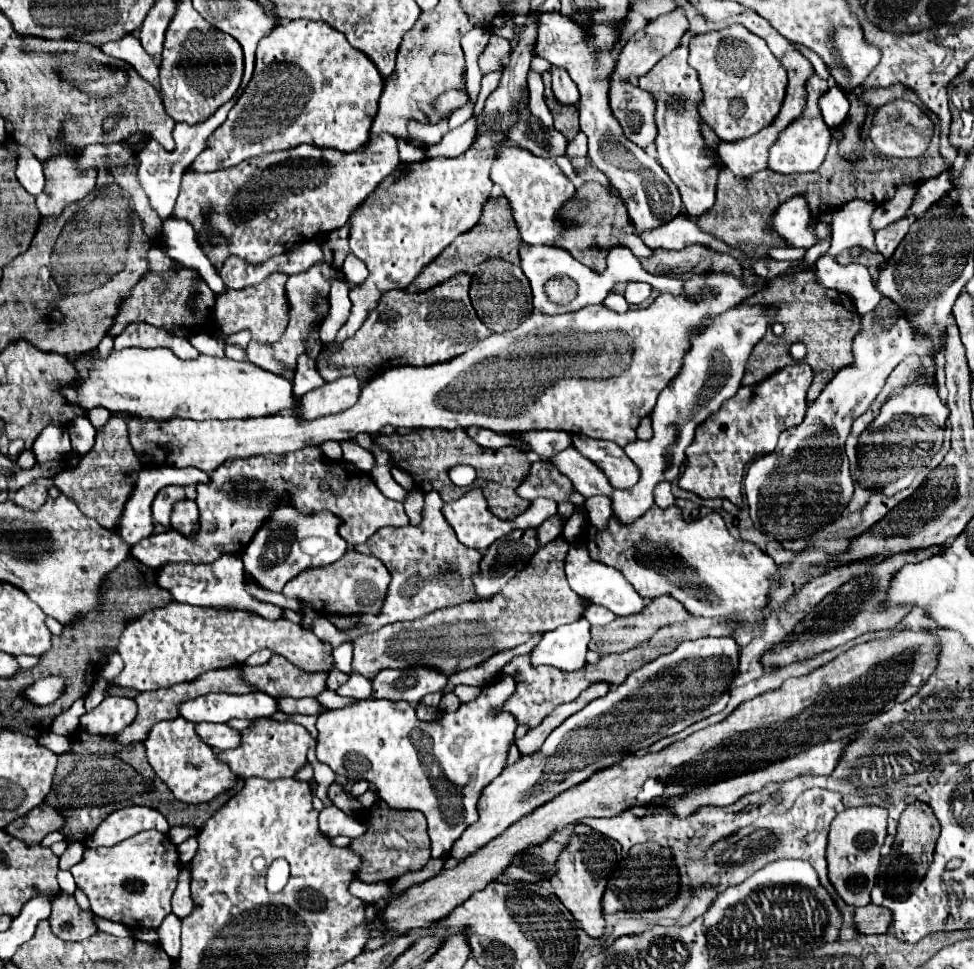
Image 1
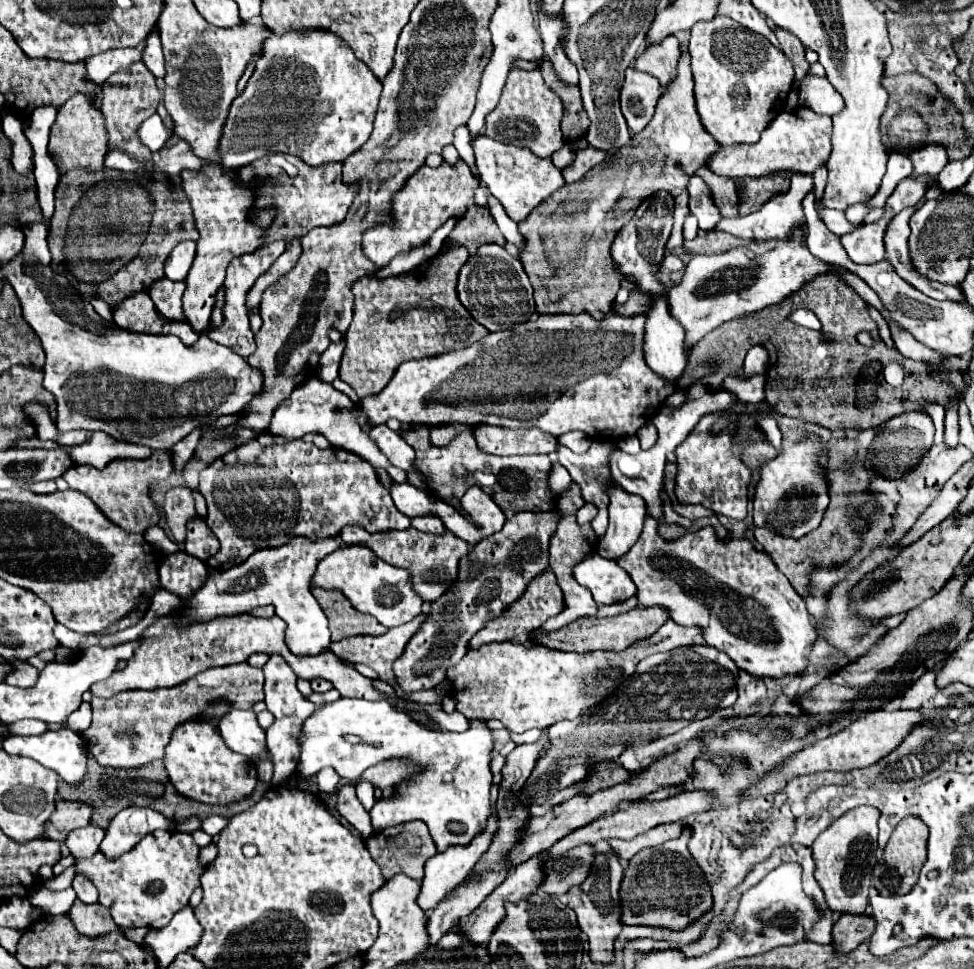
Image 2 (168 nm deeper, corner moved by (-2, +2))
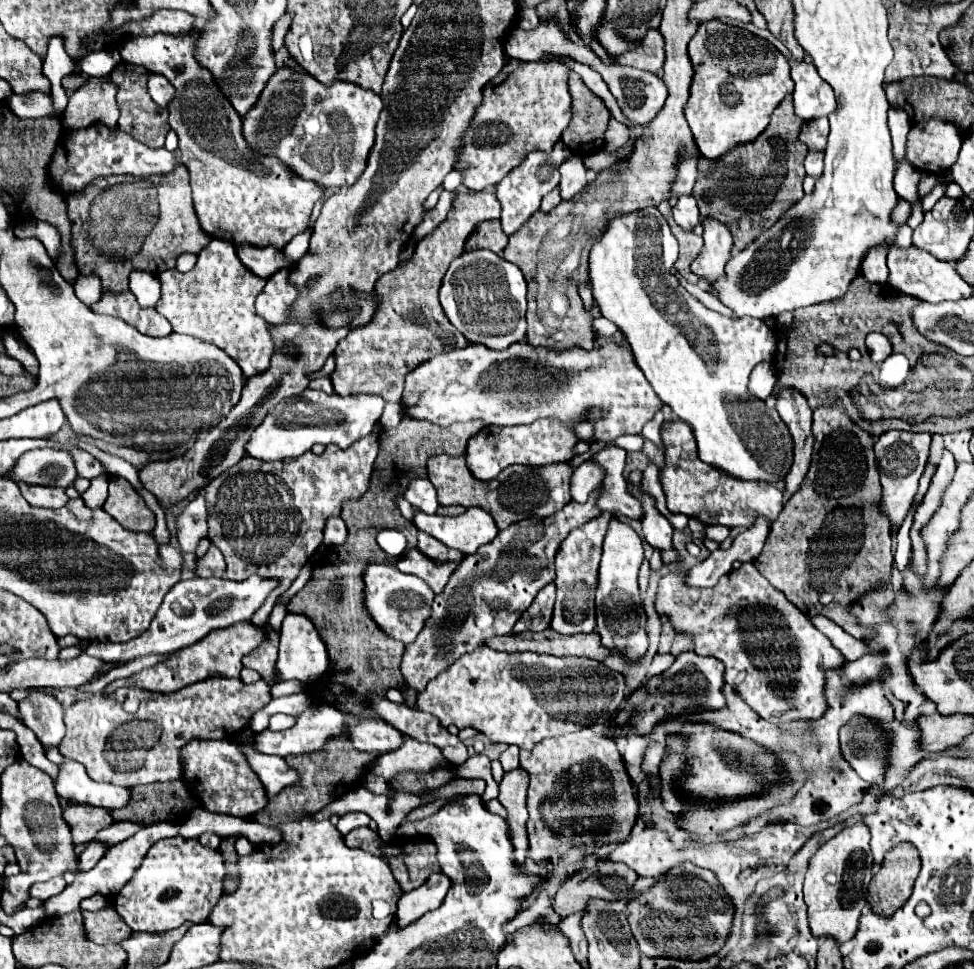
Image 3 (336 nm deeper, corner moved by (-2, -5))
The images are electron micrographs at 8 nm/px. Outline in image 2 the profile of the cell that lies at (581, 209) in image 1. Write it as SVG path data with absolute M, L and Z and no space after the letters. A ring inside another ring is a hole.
M682 41L678 73L664 87L652 121L640 133L634 133L630 143L614 155L614 163L622 163L622 167L606 167L602 169L604 173L592 181L564 185L518 223L518 231L526 241L526 247L520 251L520 261L530 277L536 311L540 315L590 313L594 319L604 319L606 313L612 311L622 283L622 279L610 271L610 243L614 241L614 231L634 215L644 199L660 191L682 191L688 185L688 177L706 165L706 157L720 149L710 135L702 131L692 89L688 43ZM634 157L640 159L626 167L626 159Z

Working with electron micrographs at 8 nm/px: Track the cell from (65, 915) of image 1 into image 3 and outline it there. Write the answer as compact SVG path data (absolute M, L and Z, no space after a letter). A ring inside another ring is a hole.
M104 908L98 912L84 912L84 930L86 936L96 944L110 944L126 940L132 930L122 922L122 918L114 912L114 908Z

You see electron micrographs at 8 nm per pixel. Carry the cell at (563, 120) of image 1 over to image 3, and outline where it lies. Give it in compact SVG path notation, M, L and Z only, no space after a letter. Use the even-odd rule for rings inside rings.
M570 72L568 90L572 96L572 120L562 132L562 142L576 156L592 156L604 146L604 130L610 120L610 110L574 72Z

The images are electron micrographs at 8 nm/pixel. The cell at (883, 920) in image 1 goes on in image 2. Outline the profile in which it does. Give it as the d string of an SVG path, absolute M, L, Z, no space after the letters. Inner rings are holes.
M840 915L832 925L832 945L836 953L850 953L874 931L874 921L866 915Z

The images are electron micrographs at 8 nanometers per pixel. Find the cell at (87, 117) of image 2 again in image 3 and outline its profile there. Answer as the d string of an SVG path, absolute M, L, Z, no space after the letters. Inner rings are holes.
M90 78L86 86L78 88L70 94L68 106L62 114L62 128L64 132L74 132L90 126L90 122L102 122L116 128L118 122L118 106L116 106L116 86L110 80Z

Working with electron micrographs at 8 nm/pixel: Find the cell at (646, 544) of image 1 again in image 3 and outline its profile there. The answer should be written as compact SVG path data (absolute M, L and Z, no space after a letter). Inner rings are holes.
M742 564L738 570L730 570L730 574L722 576L722 584L714 586L714 588L692 588L692 586L686 586L686 578L688 578L688 572L668 572L666 576L660 578L660 584L658 584L658 592L656 592L656 612L660 616L668 616L668 620L672 622L674 626L674 632L678 634L684 634L684 636L690 636L694 640L694 652L700 654L700 656L714 656L718 660L724 662L726 666L726 682L730 686L736 688L736 692L768 722L774 722L774 724L782 724L782 722L790 722L790 720L816 720L824 714L826 710L826 700L824 700L824 676L822 672L826 668L836 668L844 662L844 656L840 654L840 650L836 650L832 646L832 642L822 634L818 632L806 614L802 614L792 602L788 602L788 598L780 592L780 590L774 590L774 586L770 586L770 582L756 570L754 564Z

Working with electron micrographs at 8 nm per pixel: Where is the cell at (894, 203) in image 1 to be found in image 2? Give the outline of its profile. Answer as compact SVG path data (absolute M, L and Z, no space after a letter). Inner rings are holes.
M926 143L910 153L910 159L914 163L914 173L912 175L938 175L942 167L948 163L948 155L944 145L938 143Z

